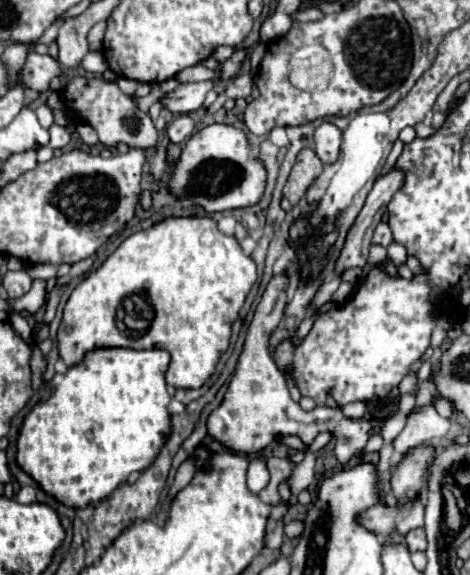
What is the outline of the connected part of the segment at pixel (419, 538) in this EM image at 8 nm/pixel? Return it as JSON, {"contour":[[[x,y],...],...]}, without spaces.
{"contour":[[[416,528],[412,532],[406,534],[406,544],[408,544],[408,550],[410,552],[416,552],[416,550],[426,550],[426,534],[422,528]]]}

